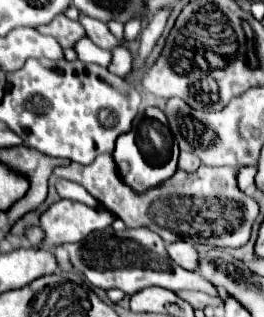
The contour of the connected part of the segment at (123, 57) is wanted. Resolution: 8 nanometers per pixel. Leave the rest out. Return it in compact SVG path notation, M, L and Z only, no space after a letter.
M117 46L117 48L111 50L111 54L113 54L113 58L111 58L111 64L107 66L107 70L113 72L115 76L121 76L121 78L127 76L129 70L131 70L131 62L133 62L131 52L123 46Z

